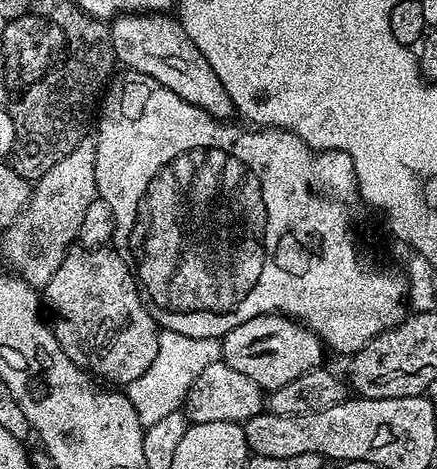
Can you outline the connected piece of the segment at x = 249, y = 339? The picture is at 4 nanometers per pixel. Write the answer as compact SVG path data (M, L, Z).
M279 312L254 316L246 324L238 324L222 339L222 360L234 372L242 372L246 380L254 380L261 390L271 392L298 380L306 372L317 369L326 355L326 347L313 330Z

